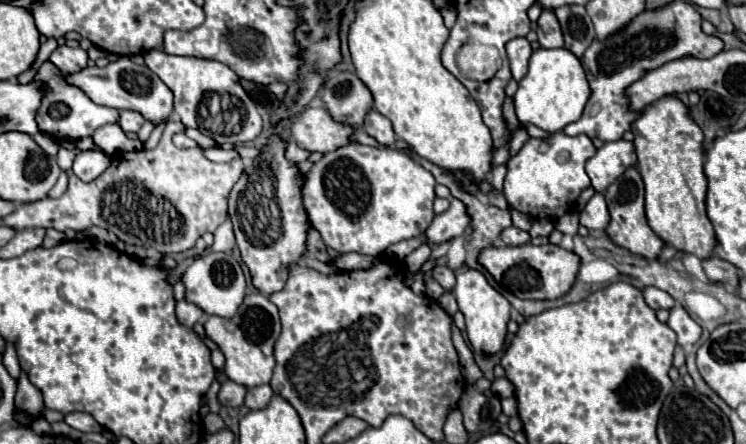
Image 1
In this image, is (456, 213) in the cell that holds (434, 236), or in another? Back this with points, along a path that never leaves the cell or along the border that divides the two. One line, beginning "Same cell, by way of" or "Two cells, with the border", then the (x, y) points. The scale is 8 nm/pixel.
Same cell, by way of (436, 229)

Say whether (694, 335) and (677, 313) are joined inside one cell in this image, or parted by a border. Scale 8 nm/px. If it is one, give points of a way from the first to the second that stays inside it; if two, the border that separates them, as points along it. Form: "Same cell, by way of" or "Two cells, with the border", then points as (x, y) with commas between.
Same cell, by way of (694, 333)

